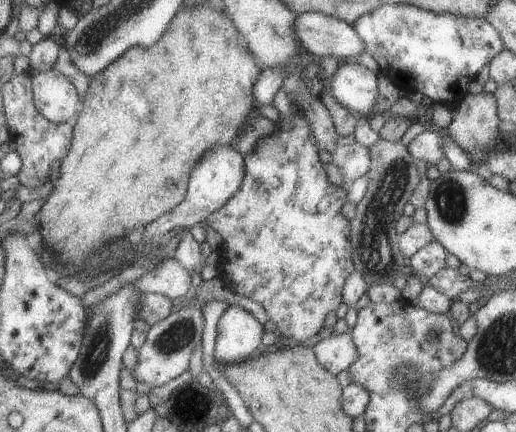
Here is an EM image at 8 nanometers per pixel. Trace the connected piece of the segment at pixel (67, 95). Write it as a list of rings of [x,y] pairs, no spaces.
[[[50,70],[32,75],[31,81],[38,113],[55,124],[73,122],[82,97],[68,77],[58,70]]]

